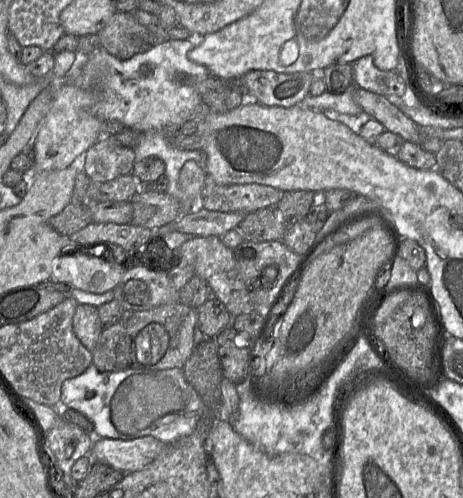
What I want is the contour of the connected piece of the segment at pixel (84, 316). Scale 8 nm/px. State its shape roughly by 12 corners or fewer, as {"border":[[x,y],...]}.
{"border":[[78,304],[72,326],[92,352],[104,328],[98,307]]}

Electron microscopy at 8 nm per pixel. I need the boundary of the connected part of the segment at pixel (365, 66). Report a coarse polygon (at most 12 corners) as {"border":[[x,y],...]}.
{"border":[[370,56],[352,63],[354,85],[403,96],[406,82],[395,70],[380,70]]}

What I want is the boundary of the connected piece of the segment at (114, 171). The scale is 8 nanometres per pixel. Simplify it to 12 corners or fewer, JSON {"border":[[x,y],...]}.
{"border":[[102,137],[84,154],[92,183],[131,173],[132,148]]}

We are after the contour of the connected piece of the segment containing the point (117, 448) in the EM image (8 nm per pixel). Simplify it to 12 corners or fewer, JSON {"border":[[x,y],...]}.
{"border":[[153,436],[95,437],[90,455],[122,473],[151,464],[166,446]]}

